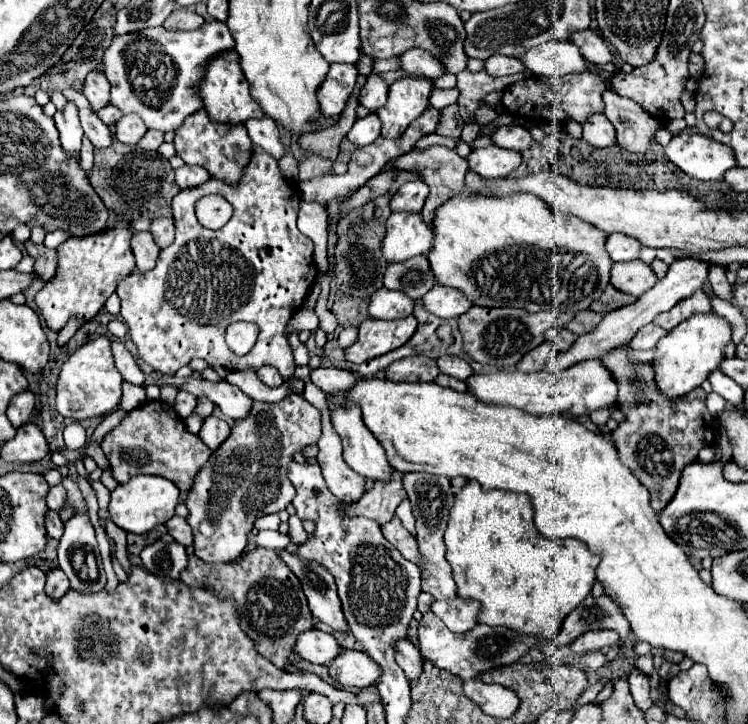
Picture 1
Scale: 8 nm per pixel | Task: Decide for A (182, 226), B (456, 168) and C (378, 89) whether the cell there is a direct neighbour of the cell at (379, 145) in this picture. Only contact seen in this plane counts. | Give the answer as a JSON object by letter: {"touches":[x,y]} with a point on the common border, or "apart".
{"A":{"touches":[299,190]},"B":{"touches":[400,155]},"C":"apart"}

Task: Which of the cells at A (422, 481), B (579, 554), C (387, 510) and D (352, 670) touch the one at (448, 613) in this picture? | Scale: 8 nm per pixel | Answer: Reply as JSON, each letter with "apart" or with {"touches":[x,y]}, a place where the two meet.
{"A":{"touches":[445,598]},"B":{"touches":[476,600]},"C":"apart","D":"apart"}

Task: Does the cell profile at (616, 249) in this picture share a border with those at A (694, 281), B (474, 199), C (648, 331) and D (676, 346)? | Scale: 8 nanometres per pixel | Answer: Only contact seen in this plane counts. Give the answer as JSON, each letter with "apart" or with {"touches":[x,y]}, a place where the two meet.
{"A":"apart","B":{"touches":[606,251]},"C":"apart","D":"apart"}

